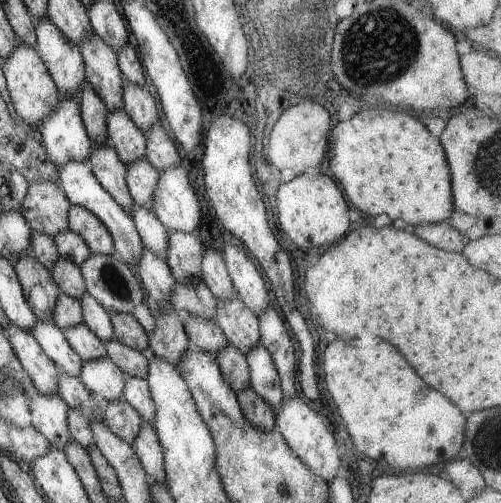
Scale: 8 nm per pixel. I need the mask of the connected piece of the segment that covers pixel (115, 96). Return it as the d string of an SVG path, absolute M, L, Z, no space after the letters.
M95 32L78 47L85 66L86 81L101 96L107 112L123 110L125 80L118 65L118 56L101 42Z

